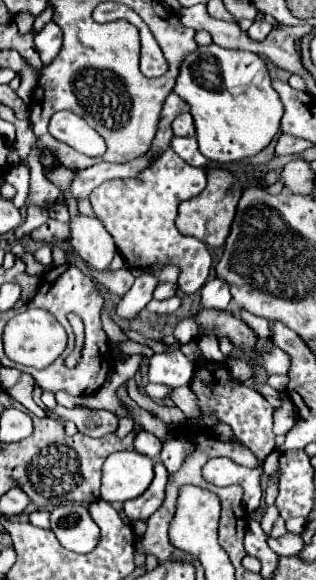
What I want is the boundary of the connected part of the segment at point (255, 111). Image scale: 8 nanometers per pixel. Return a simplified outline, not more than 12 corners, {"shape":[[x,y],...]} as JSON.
{"shape":[[199,46],[173,92],[199,150],[255,156],[283,106],[257,54]]}

